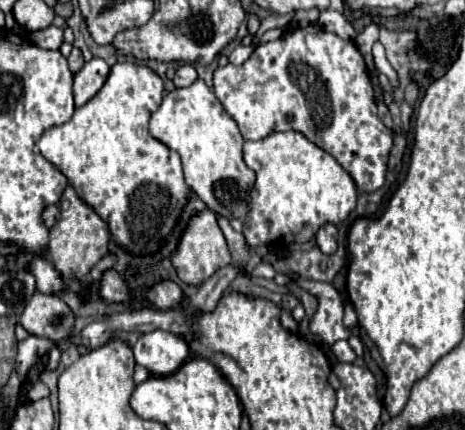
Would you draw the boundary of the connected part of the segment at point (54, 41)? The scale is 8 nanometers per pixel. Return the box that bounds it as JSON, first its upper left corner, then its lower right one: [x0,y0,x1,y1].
[30,25,64,51]

